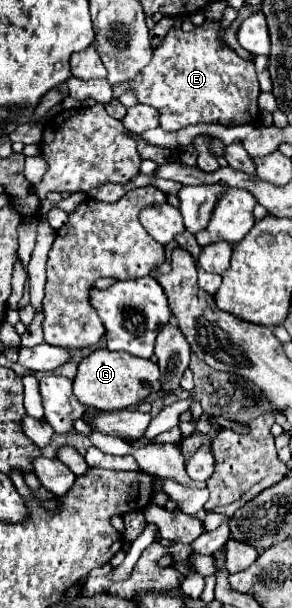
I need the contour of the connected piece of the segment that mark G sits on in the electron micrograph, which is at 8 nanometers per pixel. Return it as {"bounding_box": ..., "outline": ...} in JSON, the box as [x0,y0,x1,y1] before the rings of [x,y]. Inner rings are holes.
{"bounding_box":[73,349,161,411],"outline":[[[95,349],[89,357],[81,361],[77,377],[73,381],[73,393],[87,407],[95,407],[99,411],[115,411],[129,405],[139,405],[153,391],[159,391],[161,389],[159,377],[161,377],[159,365],[153,363],[151,359],[133,357],[131,353],[125,351]]]}

